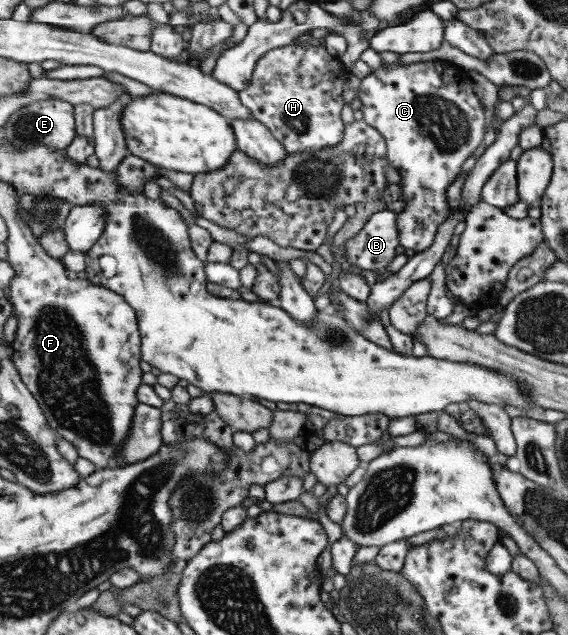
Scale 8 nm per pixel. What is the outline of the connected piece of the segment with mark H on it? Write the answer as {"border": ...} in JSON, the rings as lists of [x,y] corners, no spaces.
{"border":[[[317,41],[294,43],[273,49],[265,53],[256,64],[251,84],[239,91],[239,98],[245,107],[251,109],[253,117],[267,124],[284,149],[289,153],[316,151],[325,147],[335,147],[345,138],[346,124],[341,119],[343,111],[343,89],[351,76],[349,69],[341,63],[339,57],[333,57]]]}

